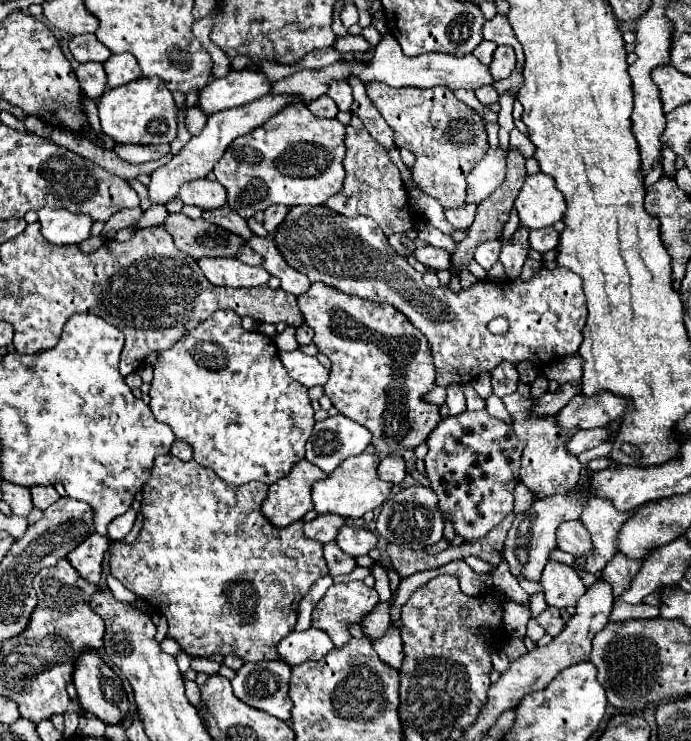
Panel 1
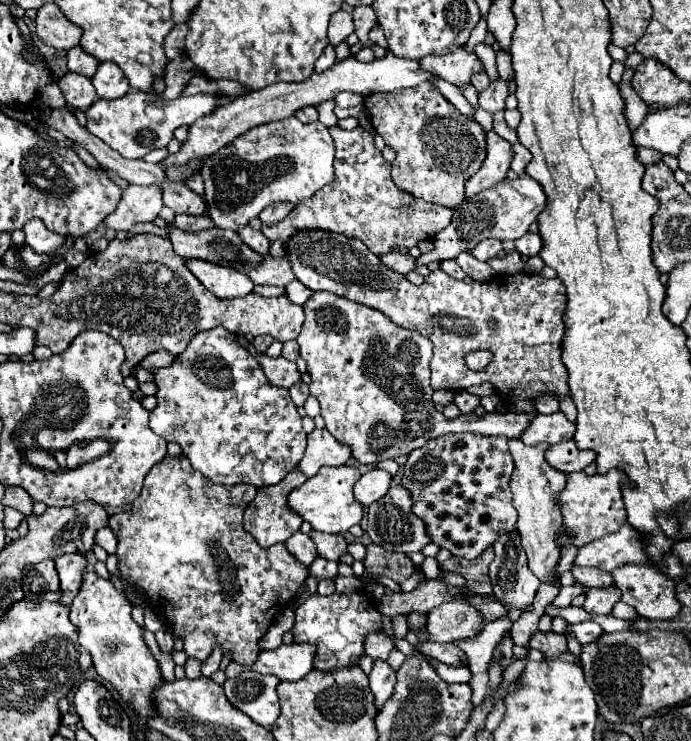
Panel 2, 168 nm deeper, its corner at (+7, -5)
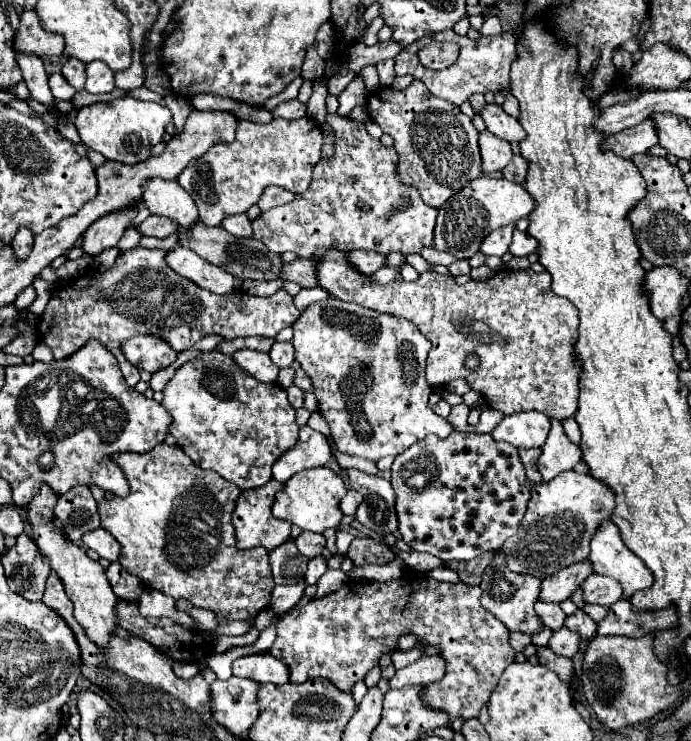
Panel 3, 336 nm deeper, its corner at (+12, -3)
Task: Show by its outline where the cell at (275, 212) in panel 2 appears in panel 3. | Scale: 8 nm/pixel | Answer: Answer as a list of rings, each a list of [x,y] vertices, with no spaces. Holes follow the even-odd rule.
[[[272,185],[272,187],[266,187],[266,189],[264,189],[258,207],[260,207],[260,211],[268,211],[268,209],[278,207],[278,205],[284,205],[284,203],[288,203],[288,201],[292,201],[292,199],[294,199],[294,193],[284,191],[284,189]]]

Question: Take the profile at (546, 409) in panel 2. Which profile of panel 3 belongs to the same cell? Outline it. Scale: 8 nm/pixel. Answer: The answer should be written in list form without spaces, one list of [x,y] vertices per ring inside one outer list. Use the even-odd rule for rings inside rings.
[[[550,419],[550,421],[552,421],[552,429],[548,433],[548,439],[542,447],[542,455],[538,459],[538,471],[544,481],[550,481],[552,477],[572,469],[578,461],[582,461],[580,445],[572,443],[566,437],[560,419]]]

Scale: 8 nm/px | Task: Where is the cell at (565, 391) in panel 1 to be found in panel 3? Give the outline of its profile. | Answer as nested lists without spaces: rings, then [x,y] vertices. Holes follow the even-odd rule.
[[[328,297],[308,305],[292,329],[292,345],[296,351],[294,357],[312,379],[318,411],[330,425],[332,441],[340,453],[378,461],[386,455],[402,453],[412,443],[432,433],[438,437],[448,437],[456,431],[452,423],[438,417],[428,407],[428,399],[433,391],[426,380],[424,369],[430,341],[406,319],[380,315],[372,309],[360,307],[358,303],[346,303]]]

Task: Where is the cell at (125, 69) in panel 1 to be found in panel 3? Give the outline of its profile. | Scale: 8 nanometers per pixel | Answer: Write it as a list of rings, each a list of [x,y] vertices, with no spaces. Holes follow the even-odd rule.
[[[88,63],[86,65],[86,91],[90,93],[110,93],[116,83],[114,83],[114,71],[106,63]]]

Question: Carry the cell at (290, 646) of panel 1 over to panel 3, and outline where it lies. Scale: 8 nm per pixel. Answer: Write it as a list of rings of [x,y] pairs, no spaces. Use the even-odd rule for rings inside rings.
[[[268,651],[236,659],[232,663],[232,673],[238,677],[256,679],[260,683],[288,683],[288,665],[282,659],[272,657]]]

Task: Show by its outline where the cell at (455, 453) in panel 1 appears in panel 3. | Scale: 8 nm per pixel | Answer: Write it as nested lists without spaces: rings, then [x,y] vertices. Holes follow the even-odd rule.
[[[456,433],[446,439],[428,435],[394,459],[392,487],[396,491],[396,515],[404,543],[414,551],[432,553],[442,561],[470,561],[486,551],[500,549],[508,537],[516,535],[530,499],[516,447],[494,441],[488,433]]]

